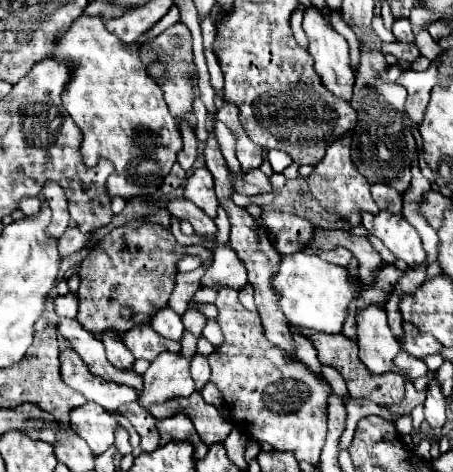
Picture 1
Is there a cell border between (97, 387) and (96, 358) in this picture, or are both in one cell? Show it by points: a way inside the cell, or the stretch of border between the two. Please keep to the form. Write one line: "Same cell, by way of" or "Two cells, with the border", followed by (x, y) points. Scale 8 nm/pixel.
Two cells, with the border (71, 347), (91, 367), (91, 370), (97, 376), (111, 382), (131, 386), (132, 389), (136, 390), (139, 398)

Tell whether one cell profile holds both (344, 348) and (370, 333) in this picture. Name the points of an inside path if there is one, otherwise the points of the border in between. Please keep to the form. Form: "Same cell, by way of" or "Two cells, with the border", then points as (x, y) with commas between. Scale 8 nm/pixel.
Two cells, with the border (356, 343), (359, 349), (360, 361), (373, 374), (394, 372), (402, 376), (406, 381)

